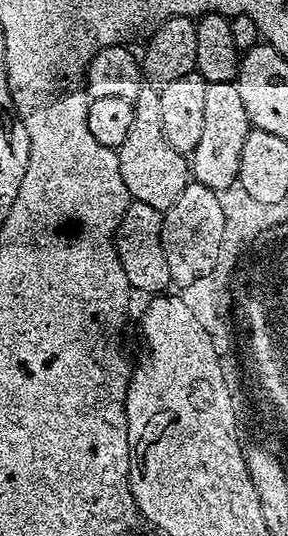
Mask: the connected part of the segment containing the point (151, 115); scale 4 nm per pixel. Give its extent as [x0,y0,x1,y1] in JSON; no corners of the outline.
[116,86,190,213]

